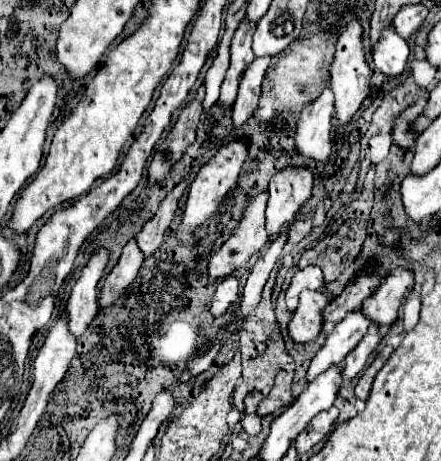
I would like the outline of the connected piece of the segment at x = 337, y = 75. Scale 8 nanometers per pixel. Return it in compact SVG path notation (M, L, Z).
M351 21L347 25L347 29L341 33L339 41L337 41L335 61L331 63L331 91L335 95L335 117L337 117L337 121L339 121L341 127L347 127L347 123L355 117L355 113L361 107L361 103L369 95L371 69L369 69L369 65L365 61L361 33L363 33L363 29L361 29L359 21Z

